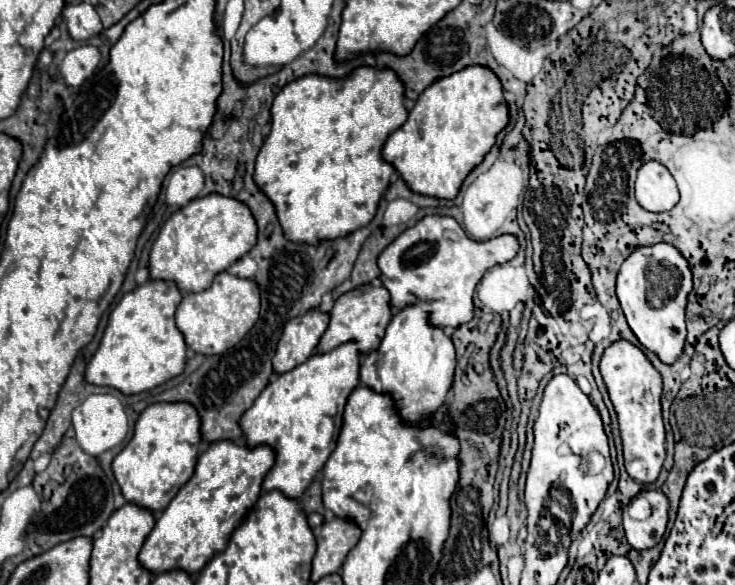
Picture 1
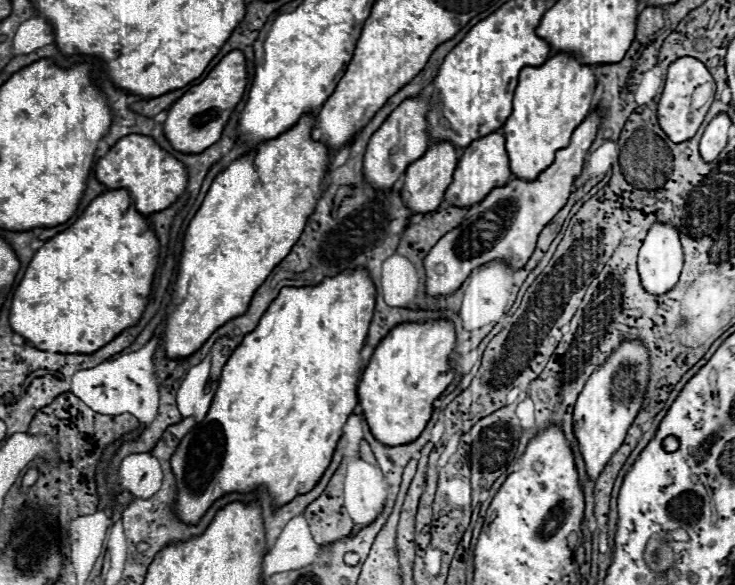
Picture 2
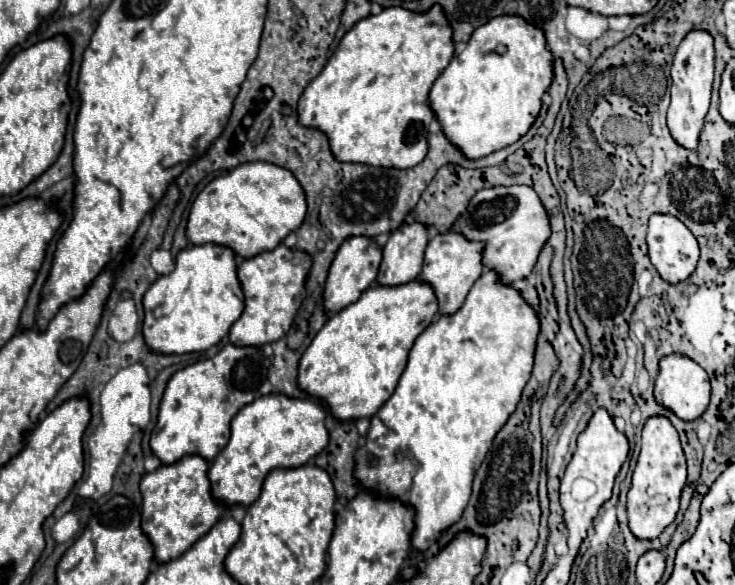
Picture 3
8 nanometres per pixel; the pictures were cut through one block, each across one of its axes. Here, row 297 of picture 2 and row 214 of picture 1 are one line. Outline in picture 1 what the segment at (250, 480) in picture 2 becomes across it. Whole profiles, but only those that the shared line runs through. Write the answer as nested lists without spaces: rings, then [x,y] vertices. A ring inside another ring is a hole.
[[[358,66],[346,78],[306,74],[278,92],[272,104],[274,124],[258,152],[254,180],[274,202],[278,220],[290,240],[314,244],[314,240],[326,240],[326,236],[346,236],[346,232],[354,232],[374,218],[394,172],[392,164],[382,158],[382,146],[388,134],[408,118],[404,90],[404,82],[392,68]]]

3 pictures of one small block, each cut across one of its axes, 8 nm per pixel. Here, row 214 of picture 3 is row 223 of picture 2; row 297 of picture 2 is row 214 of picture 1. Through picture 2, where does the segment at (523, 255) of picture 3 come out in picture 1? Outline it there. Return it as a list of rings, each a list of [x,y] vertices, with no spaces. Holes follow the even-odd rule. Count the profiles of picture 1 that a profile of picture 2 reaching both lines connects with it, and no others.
[[[424,216],[416,226],[404,230],[378,258],[382,284],[390,292],[396,308],[416,304],[420,300],[436,302],[430,324],[460,326],[474,318],[474,290],[484,272],[496,264],[504,264],[516,256],[520,242],[514,234],[502,234],[488,242],[476,242],[466,236],[452,216]]]

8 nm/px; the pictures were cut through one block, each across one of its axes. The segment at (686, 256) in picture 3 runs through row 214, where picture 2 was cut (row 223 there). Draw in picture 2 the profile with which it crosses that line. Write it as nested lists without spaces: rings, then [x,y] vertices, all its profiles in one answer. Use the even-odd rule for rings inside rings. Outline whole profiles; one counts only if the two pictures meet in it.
[[[654,222],[638,254],[642,286],[650,294],[668,292],[680,278],[684,264],[680,232],[670,222]]]

